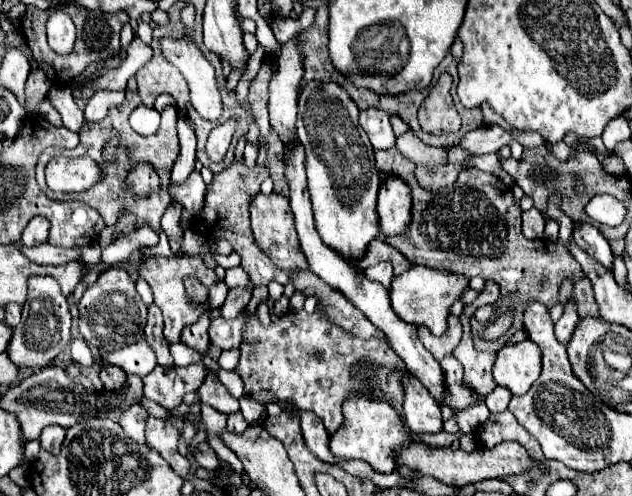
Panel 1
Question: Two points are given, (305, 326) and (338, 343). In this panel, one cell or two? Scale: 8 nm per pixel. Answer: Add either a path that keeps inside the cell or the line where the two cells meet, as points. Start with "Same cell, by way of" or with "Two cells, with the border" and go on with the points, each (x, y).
Same cell, by way of (315, 327), (328, 342)

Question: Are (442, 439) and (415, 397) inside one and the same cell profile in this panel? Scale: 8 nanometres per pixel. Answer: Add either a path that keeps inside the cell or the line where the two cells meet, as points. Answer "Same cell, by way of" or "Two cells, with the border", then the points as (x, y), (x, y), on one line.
Two cells, with the border (416, 435), (438, 434), (443, 430)

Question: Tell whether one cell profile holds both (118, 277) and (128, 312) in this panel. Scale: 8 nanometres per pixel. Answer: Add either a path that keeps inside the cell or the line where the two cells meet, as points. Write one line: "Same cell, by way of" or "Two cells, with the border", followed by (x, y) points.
Same cell, by way of (130, 292)

